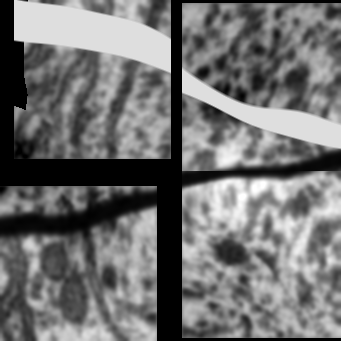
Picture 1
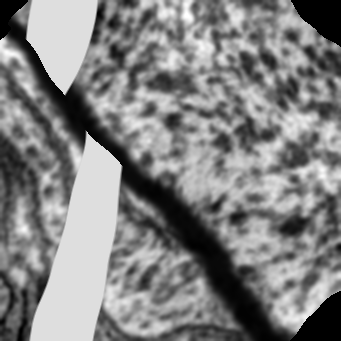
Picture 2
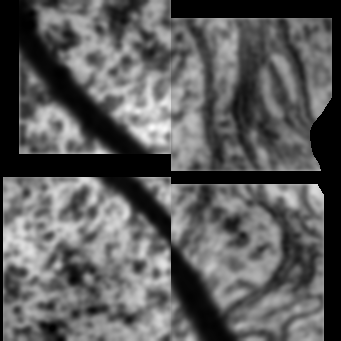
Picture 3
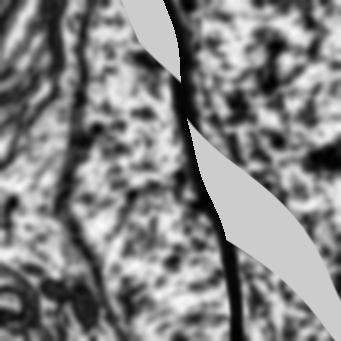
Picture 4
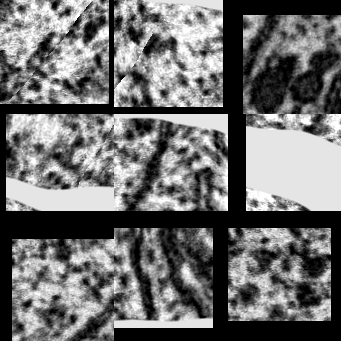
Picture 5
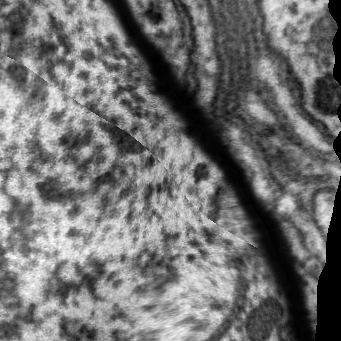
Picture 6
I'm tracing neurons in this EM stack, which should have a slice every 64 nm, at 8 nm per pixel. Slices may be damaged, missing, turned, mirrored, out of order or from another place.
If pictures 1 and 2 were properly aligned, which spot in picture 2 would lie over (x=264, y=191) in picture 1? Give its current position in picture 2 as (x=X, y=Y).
(x=258, y=170)

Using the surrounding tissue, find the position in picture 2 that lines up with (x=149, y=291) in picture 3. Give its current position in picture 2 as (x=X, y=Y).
(x=268, y=282)

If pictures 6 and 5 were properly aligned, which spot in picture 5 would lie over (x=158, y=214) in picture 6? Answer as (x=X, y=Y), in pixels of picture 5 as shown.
(x=151, y=64)

